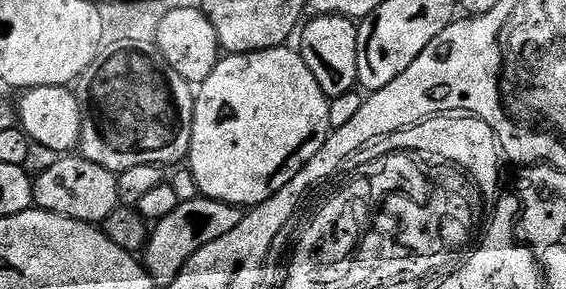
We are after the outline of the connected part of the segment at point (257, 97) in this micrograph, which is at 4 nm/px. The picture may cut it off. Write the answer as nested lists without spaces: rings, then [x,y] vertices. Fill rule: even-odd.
[[[292,47],[221,56],[220,62],[214,67],[214,71],[210,71],[210,75],[195,90],[195,94],[194,127],[192,128],[190,151],[186,158],[186,165],[194,175],[194,183],[198,183],[200,196],[209,197],[222,203],[251,207],[270,199],[270,195],[282,191],[282,187],[286,187],[286,183],[290,183],[290,179],[294,179],[294,175],[298,175],[298,171],[302,171],[302,167],[306,167],[306,163],[310,163],[310,159],[314,159],[314,155],[318,155],[318,151],[322,151],[322,143],[326,143],[328,134],[333,130],[330,123],[330,107],[328,106],[330,98],[324,94],[322,87],[318,87],[318,79],[314,79],[314,75],[310,75],[310,67],[306,67],[303,57]]]

